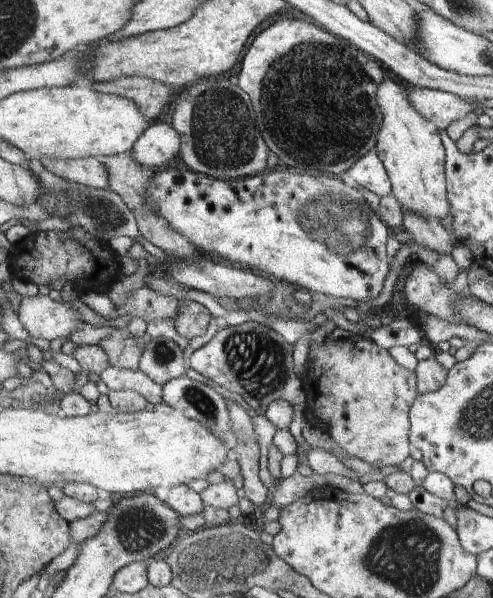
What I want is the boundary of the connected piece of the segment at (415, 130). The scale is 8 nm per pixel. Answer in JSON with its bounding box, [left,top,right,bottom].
[377,78,450,223]

